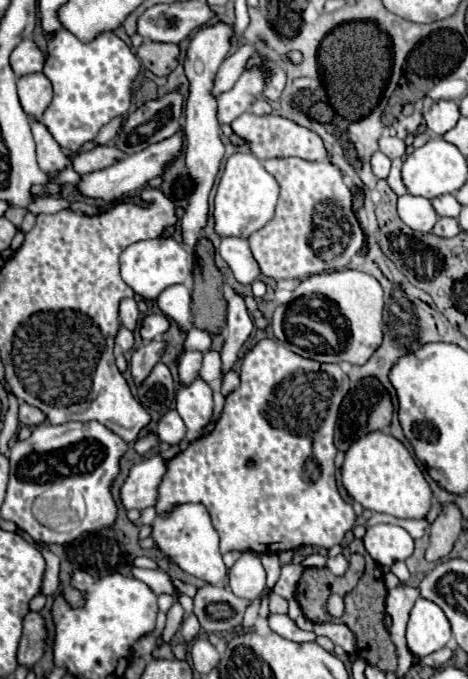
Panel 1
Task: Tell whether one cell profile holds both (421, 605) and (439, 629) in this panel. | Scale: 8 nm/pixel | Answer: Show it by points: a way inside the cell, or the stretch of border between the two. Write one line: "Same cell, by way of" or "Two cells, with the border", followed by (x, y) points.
Same cell, by way of (437, 630)

